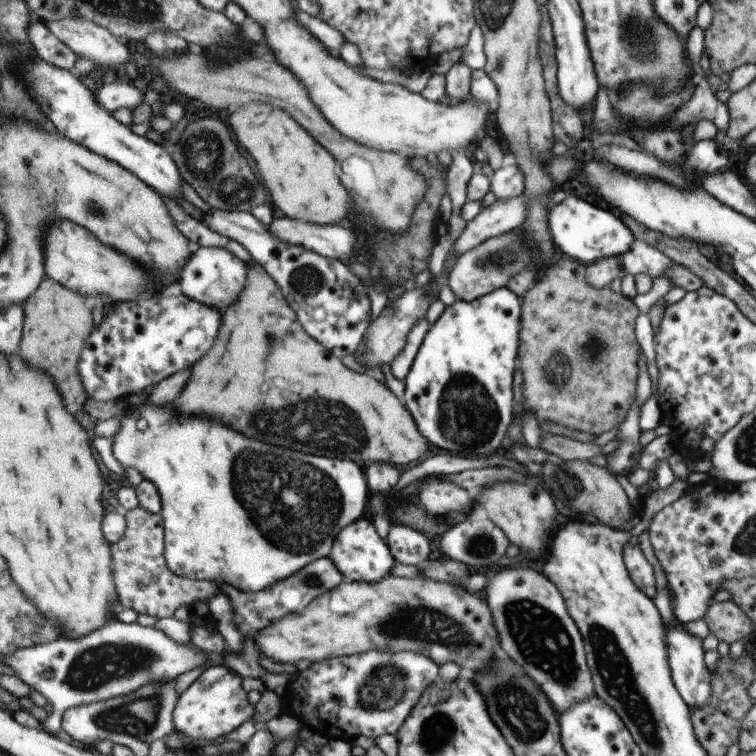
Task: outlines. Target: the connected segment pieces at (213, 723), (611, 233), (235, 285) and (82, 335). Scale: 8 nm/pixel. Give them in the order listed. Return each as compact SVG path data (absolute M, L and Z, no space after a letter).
M215 665L207 667L201 674L187 687L178 697L173 712L173 723L175 731L181 732L183 736L187 736L189 740L205 740L211 742L215 738L221 738L225 734L229 734L231 730L235 730L245 718L253 720L253 705L247 702L245 692L239 686L239 676L233 674L230 669L223 665Z
M567 196L549 212L549 232L552 243L567 256L584 266L605 257L617 257L631 248L634 236L623 222L609 210L593 206L585 199Z
M203 246L189 254L177 281L183 295L209 308L215 308L222 315L242 294L243 288L246 287L246 275L246 265L227 248Z
M49 276L37 288L37 292L27 300L25 306L25 332L23 332L23 360L37 370L43 370L53 376L59 392L63 392L63 402L71 414L77 414L85 408L89 399L87 388L83 386L79 374L79 360L95 328L90 298L75 292Z

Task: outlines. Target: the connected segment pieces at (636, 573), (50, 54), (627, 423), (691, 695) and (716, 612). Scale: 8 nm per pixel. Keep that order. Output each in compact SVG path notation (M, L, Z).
M627 542L623 546L623 561L639 590L649 597L655 596L653 568L651 568L651 564L647 562L643 552L641 552L637 545Z
M29 14L31 26L29 26L29 36L33 38L33 46L41 58L45 58L51 64L57 64L59 68L76 71L78 60L77 54L71 50L67 44L59 40L45 22L39 20L39 16Z
M635 400L627 412L626 419L619 425L615 440L619 442L617 448L606 456L607 466L604 468L611 476L625 475L633 468L639 468L639 458L643 446L639 444L640 428L638 426L640 408Z
M683 623L664 627L674 687L687 705L701 708L709 702L712 688L709 686L711 676L703 664L703 640L689 634Z
M731 600L711 603L703 620L709 633L713 634L718 642L725 644L743 640L754 626L747 614Z

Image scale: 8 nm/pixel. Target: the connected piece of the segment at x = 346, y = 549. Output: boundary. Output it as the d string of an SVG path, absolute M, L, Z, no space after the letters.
M359 518L355 523L349 524L335 536L334 544L331 544L329 560L335 568L342 573L345 581L377 582L383 576L390 574L391 566L395 560L386 541L379 538L371 520Z

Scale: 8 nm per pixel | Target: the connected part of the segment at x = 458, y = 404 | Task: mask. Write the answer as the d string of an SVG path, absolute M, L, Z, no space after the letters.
M507 287L498 288L471 302L456 300L445 306L428 330L404 378L404 403L410 409L419 432L437 451L462 456L488 456L501 444L511 420L511 374L515 368L519 304Z

